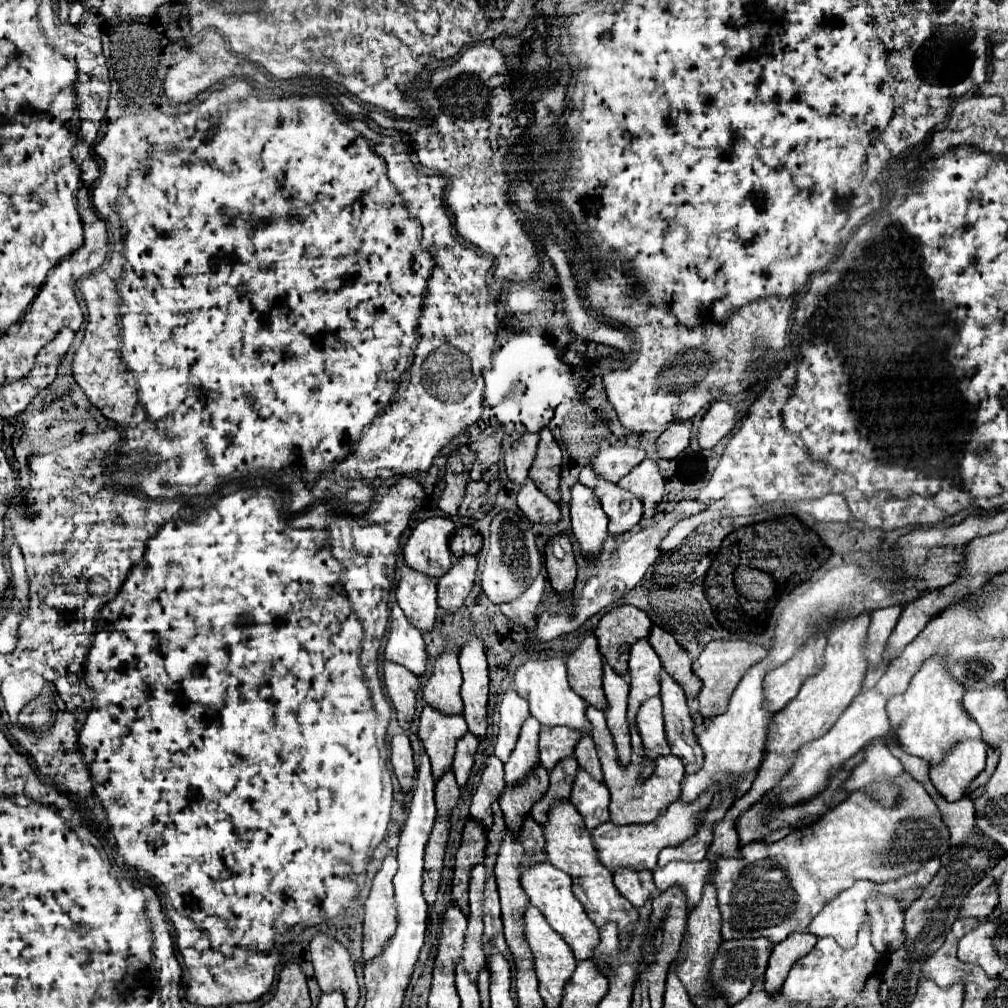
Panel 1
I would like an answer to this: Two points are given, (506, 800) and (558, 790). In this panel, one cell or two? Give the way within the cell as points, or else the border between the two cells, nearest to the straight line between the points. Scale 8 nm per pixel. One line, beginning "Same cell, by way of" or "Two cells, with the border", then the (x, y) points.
Two cells, with the border (529, 815), (532, 811), (532, 806), (534, 806), (534, 804), (537, 801), (540, 801), (540, 798), (543, 798), (544, 794), (548, 791), (549, 774)

